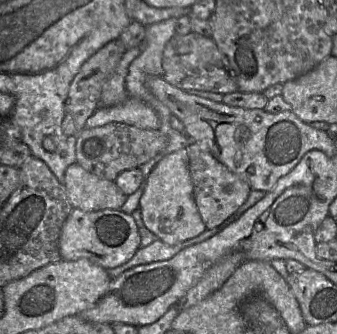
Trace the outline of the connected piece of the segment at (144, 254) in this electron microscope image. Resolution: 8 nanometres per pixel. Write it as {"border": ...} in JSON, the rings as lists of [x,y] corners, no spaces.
{"border":[[[157,239],[145,247],[141,246],[133,255],[133,257],[126,263],[114,268],[106,269],[106,271],[109,274],[110,278],[113,279],[125,270],[130,269],[134,266],[168,260],[179,251],[181,251],[183,249],[183,243],[186,243],[189,240],[191,239],[174,245],[168,245]]]}

